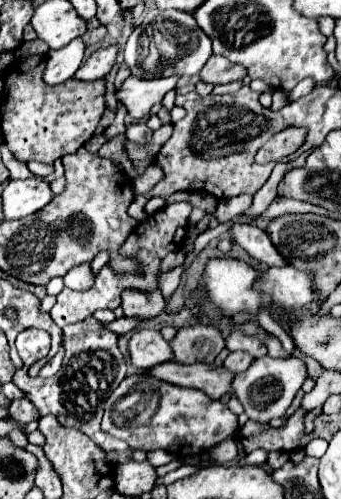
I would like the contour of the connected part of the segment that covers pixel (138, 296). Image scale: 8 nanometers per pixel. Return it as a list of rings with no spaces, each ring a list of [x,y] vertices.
[[[125,289],[121,295],[121,307],[123,307],[123,313],[129,317],[151,319],[161,313],[161,309],[165,307],[165,299],[159,289],[155,291]]]

